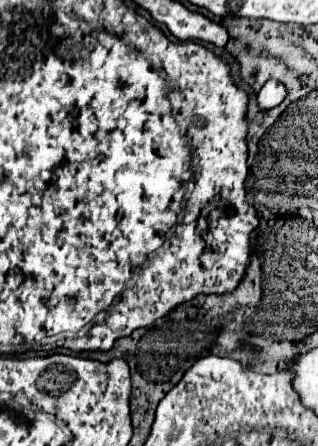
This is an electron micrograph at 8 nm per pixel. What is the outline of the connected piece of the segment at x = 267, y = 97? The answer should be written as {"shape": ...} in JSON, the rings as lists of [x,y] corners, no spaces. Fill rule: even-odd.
{"shape":[[[266,81],[264,87],[258,93],[258,103],[262,109],[270,109],[270,107],[278,107],[284,99],[286,99],[288,91],[284,89],[284,85],[280,81]]]}

